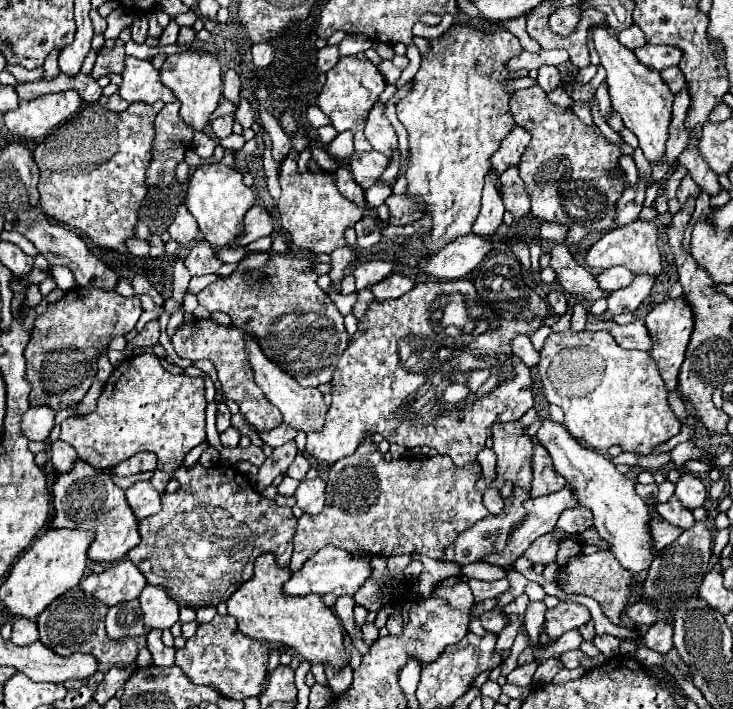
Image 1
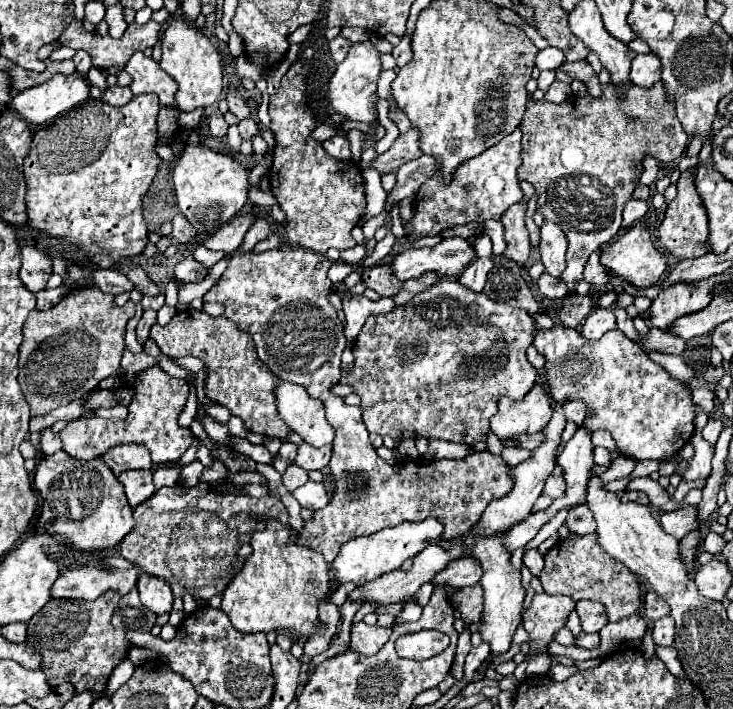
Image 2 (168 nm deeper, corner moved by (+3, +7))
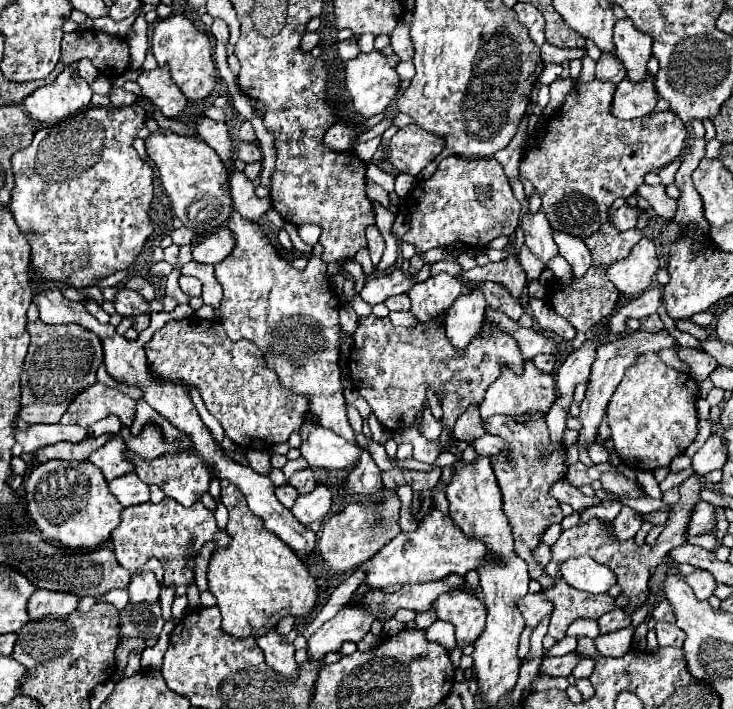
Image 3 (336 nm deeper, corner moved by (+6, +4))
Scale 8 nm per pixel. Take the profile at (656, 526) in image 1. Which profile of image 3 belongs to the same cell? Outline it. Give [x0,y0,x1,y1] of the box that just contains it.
[686,501,716,539]

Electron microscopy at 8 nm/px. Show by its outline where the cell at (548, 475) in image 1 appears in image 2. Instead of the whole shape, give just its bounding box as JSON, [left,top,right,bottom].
[543,466,565,498]

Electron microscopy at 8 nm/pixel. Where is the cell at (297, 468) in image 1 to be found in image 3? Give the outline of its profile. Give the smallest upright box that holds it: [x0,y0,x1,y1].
[276,483,298,509]

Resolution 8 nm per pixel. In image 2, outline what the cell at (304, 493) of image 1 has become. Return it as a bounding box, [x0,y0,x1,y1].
[293,482,329,510]

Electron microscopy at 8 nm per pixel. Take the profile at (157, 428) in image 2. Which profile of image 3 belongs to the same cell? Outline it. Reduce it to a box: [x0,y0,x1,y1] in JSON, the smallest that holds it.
[36,435,116,463]

